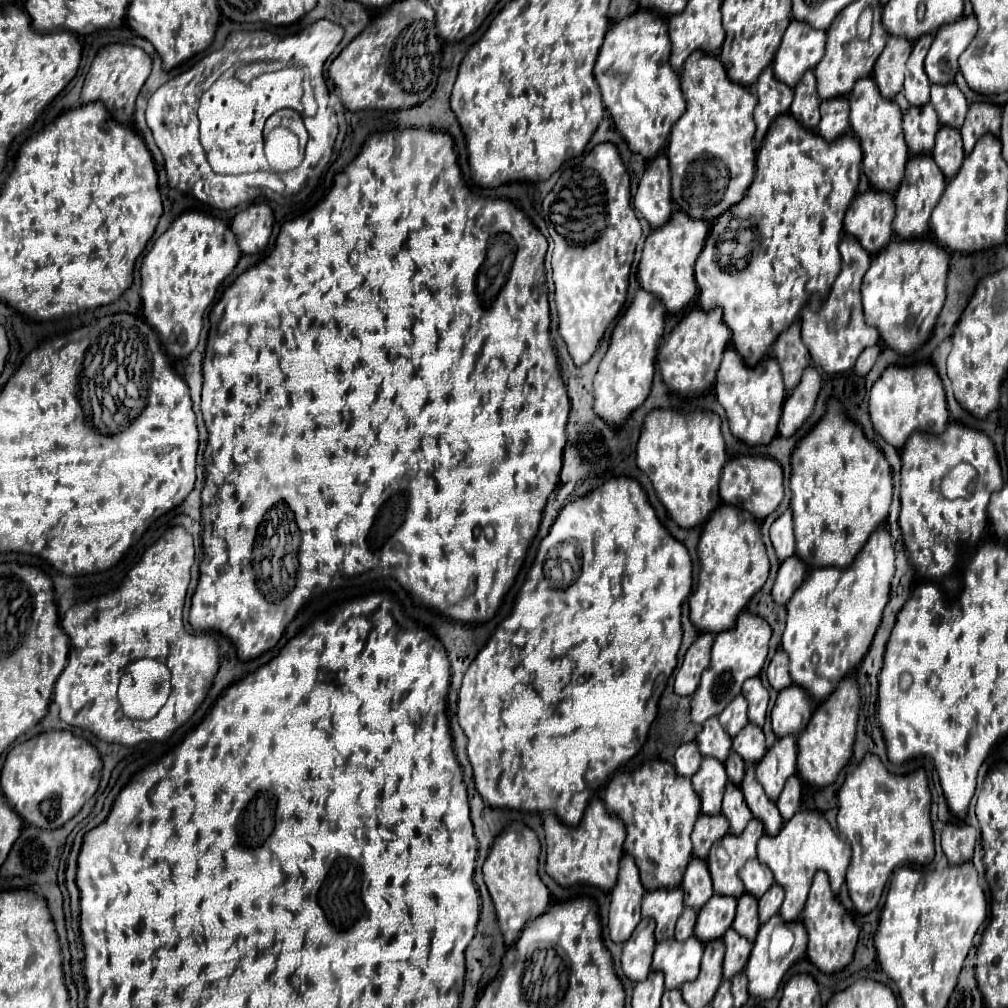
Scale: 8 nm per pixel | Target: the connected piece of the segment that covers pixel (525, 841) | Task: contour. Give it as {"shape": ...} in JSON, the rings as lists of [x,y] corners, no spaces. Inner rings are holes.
{"shape":[[[512,822],[506,830],[502,830],[502,834],[498,834],[484,862],[484,882],[494,902],[498,926],[504,934],[506,946],[510,946],[518,938],[526,922],[544,914],[550,904],[550,892],[538,876],[538,856],[540,842],[534,830],[522,822]]]}

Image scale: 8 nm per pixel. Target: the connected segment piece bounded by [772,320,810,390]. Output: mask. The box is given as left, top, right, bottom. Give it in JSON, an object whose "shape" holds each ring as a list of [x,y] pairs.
{"shape":[[[800,320],[792,322],[774,342],[774,358],[778,360],[784,376],[786,390],[792,390],[798,384],[802,370],[810,366],[810,354],[800,338]]]}

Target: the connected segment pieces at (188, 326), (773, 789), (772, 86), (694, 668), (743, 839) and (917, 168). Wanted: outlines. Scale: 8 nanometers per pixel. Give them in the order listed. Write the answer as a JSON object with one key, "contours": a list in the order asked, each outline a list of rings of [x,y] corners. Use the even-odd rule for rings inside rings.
{"contours":[[[[202,212],[180,214],[170,224],[170,228],[154,242],[150,252],[144,256],[142,268],[140,268],[140,274],[142,274],[142,288],[140,288],[142,312],[144,312],[146,322],[160,334],[162,346],[166,348],[166,352],[170,356],[186,358],[198,346],[202,324],[204,324],[204,312],[212,304],[222,280],[234,270],[240,256],[242,256],[242,252],[238,250],[236,238],[234,238],[232,230],[228,228],[228,224],[222,222],[220,218],[212,218],[212,216],[202,214]]],[[[778,738],[756,766],[756,778],[770,800],[778,800],[782,786],[796,772],[796,738]]],[[[768,66],[760,78],[756,80],[756,96],[758,96],[758,106],[754,110],[754,120],[756,120],[756,144],[760,144],[764,140],[764,134],[768,132],[770,122],[788,112],[790,110],[790,102],[792,102],[792,88],[786,86],[784,82],[780,82],[774,72],[772,66]]],[[[700,634],[694,644],[686,650],[684,660],[676,672],[676,680],[674,680],[674,690],[676,694],[684,696],[684,694],[694,694],[700,682],[700,674],[704,672],[704,668],[710,662],[710,648],[714,644],[714,634]]],[[[752,818],[742,834],[726,834],[726,838],[714,842],[714,850],[710,850],[708,866],[714,880],[714,892],[742,896],[744,886],[738,878],[738,872],[746,864],[746,860],[756,858],[758,838],[764,834],[762,822]]],[[[918,154],[918,158],[910,158],[906,164],[906,174],[904,180],[898,188],[896,196],[896,218],[894,218],[894,232],[900,240],[912,240],[912,238],[920,238],[924,236],[924,232],[928,230],[928,222],[930,222],[930,214],[934,210],[934,206],[938,204],[938,198],[942,196],[942,190],[946,188],[946,178],[944,174],[938,170],[934,158],[930,158],[930,154]]]]}

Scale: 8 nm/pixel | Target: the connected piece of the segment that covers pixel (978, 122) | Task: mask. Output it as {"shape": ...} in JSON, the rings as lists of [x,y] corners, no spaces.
{"shape":[[[986,102],[970,104],[966,122],[960,128],[966,154],[970,154],[970,150],[974,148],[978,138],[982,138],[988,132],[998,136],[998,130],[1000,130],[1000,106],[986,104]]]}

